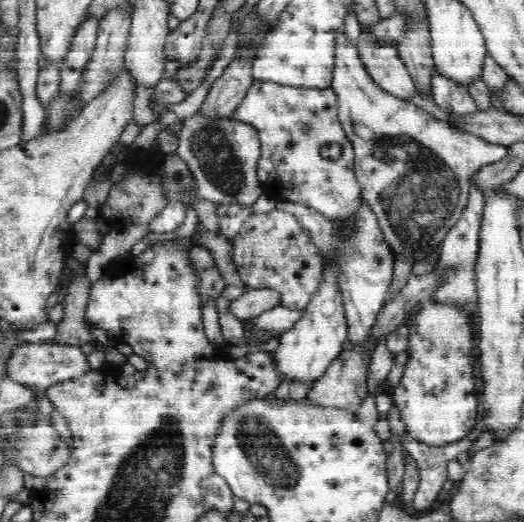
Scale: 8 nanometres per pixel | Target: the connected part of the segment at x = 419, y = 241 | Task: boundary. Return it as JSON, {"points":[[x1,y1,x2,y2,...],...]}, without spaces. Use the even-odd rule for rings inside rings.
{"points":[[343,30,338,36,336,36,333,81,331,82,330,87,337,96,337,117,355,150,355,174,356,179,358,179,360,184,360,189,363,190,364,202,368,202,369,207,378,219,378,225,380,225,385,242,389,245,389,248,394,254,402,254,404,258,412,260,413,264,428,260,432,254,439,252,450,228,452,228,456,224,456,221,461,218,464,208,467,207,468,196,471,195,470,184,472,176,474,176,477,171,480,171,480,168,492,164,493,162,504,160,504,158,508,156,508,147,488,142,472,133,466,133,462,132,462,130,454,129,446,124,446,122,434,118,430,113,424,111,424,109,414,105,414,103,402,100,401,98,396,98,393,94,386,92,381,86,378,86,378,84,372,80,372,77,365,69,364,63,361,61,358,47,353,45,350,40,346,39,343,35],[356,126,366,126,366,128,371,128,374,131,373,138,371,140,364,140,356,135,356,133,354,133,354,128,356,128]]}

